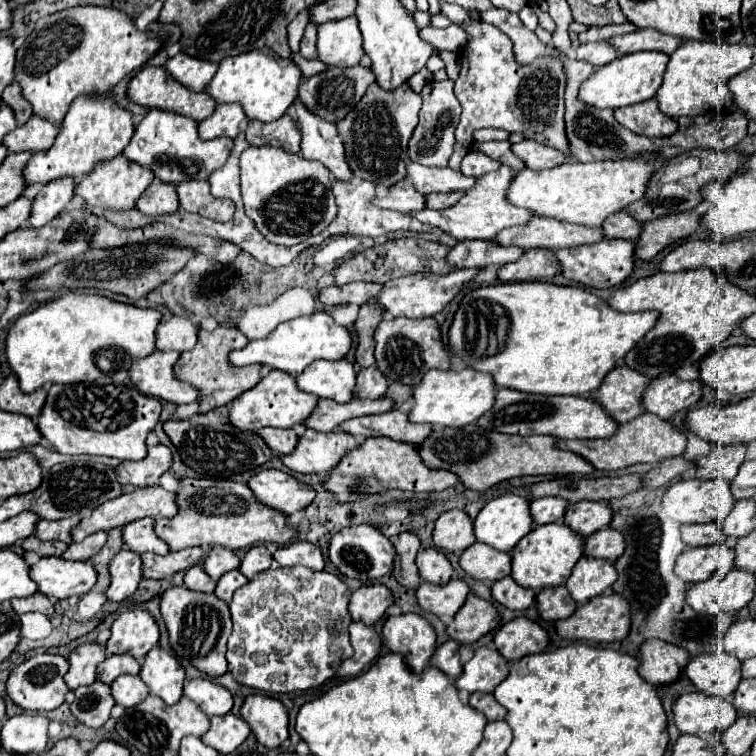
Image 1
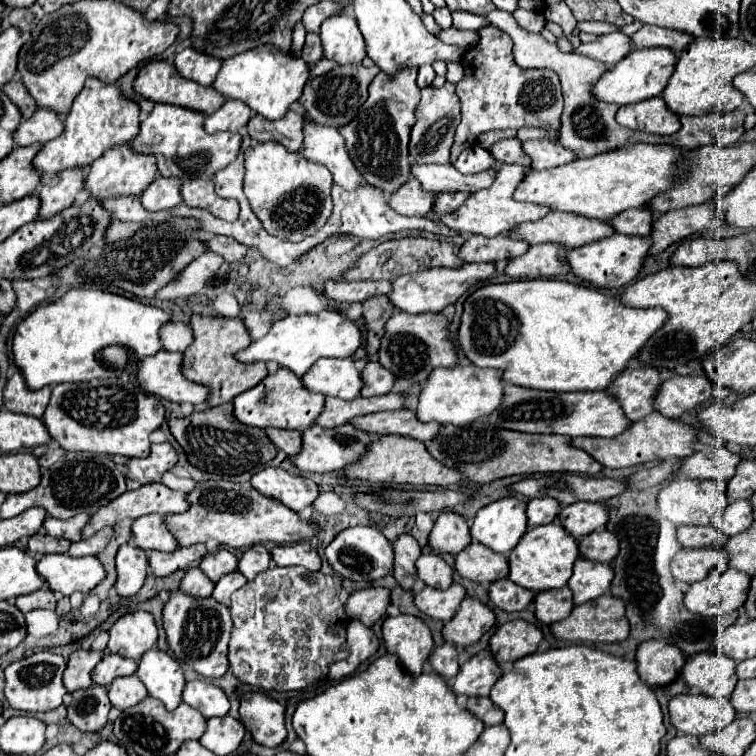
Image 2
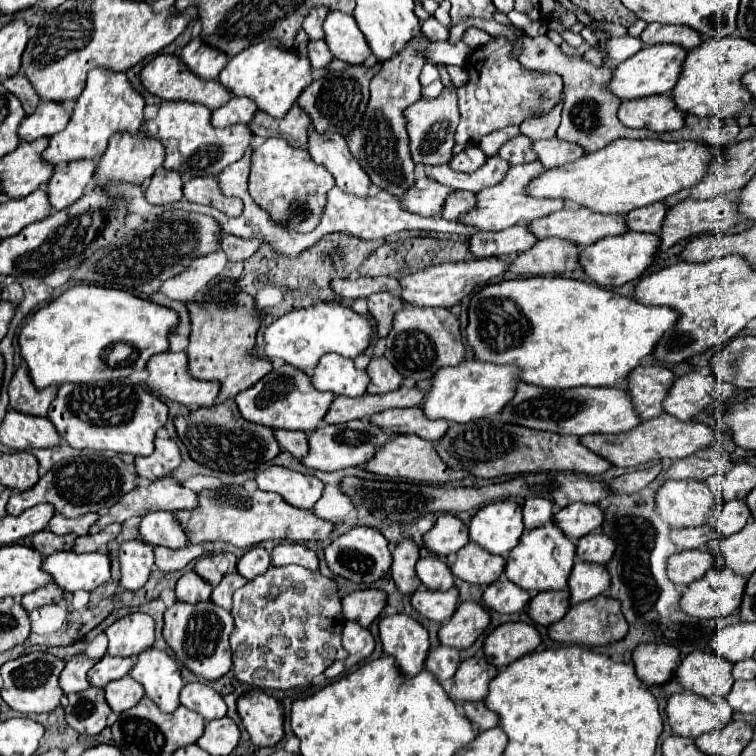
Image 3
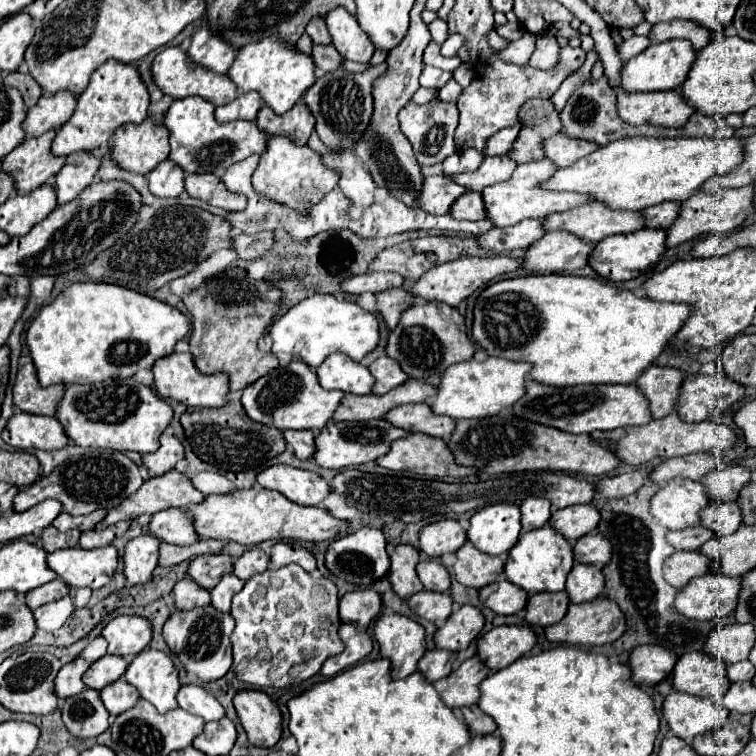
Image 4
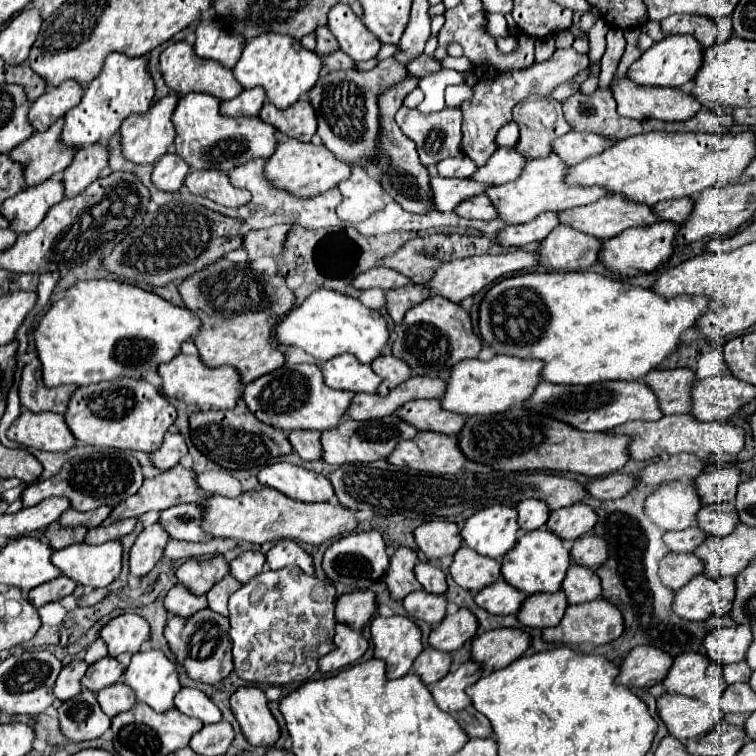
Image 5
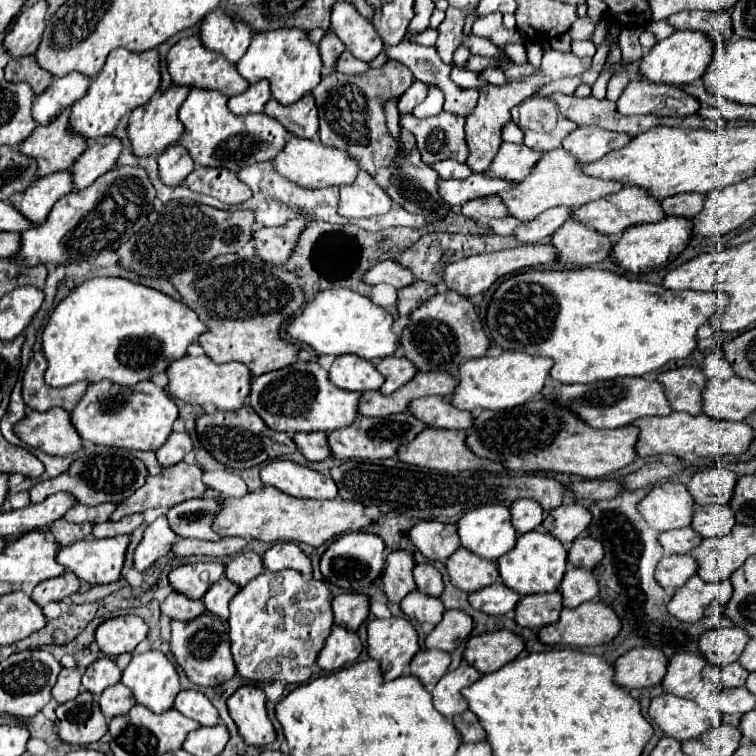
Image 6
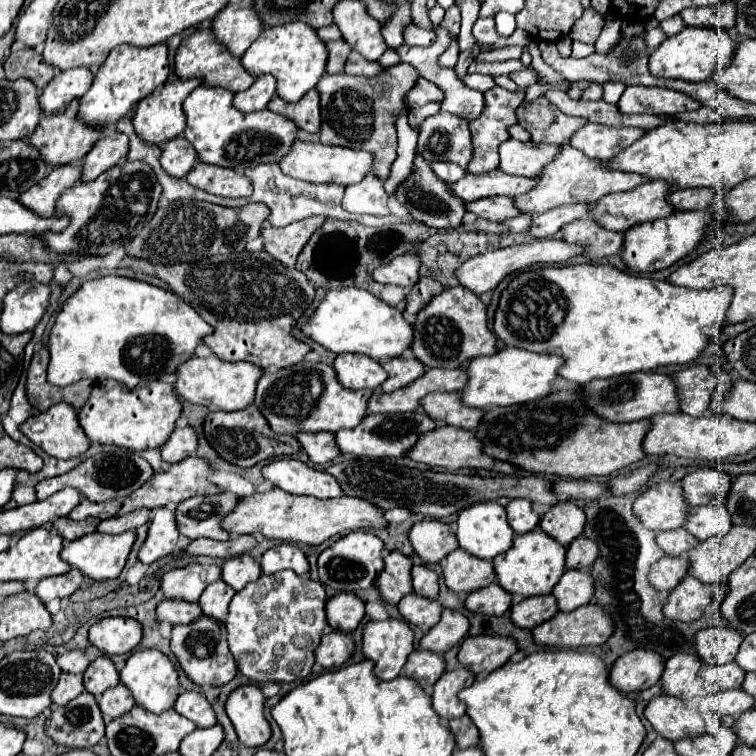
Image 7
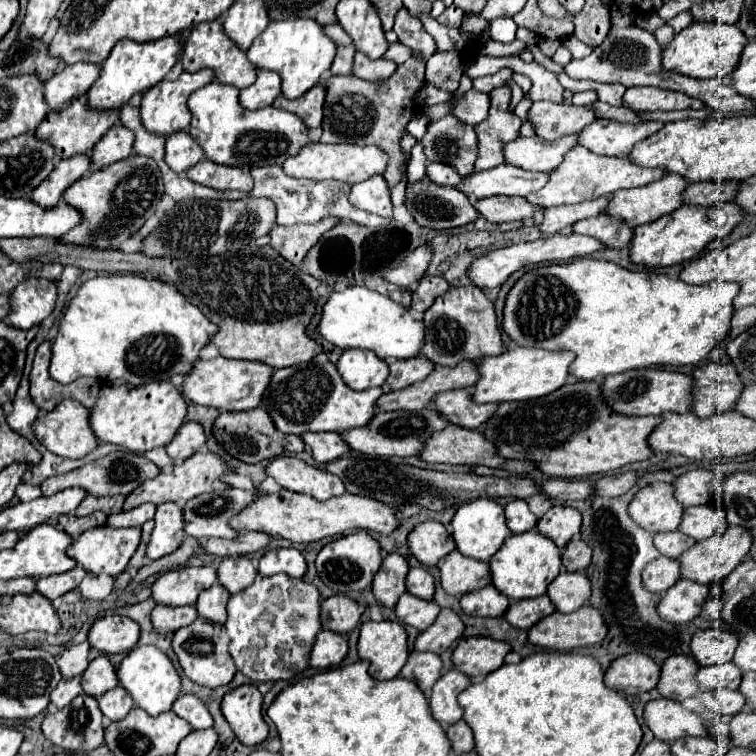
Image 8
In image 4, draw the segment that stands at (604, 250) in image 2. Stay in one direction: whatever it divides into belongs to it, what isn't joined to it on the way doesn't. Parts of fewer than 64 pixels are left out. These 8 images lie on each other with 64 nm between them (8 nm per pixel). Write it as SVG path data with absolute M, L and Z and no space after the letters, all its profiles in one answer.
M636 230L628 234L608 236L600 244L594 246L592 258L588 258L590 266L604 278L612 282L626 282L630 278L636 278L648 270L652 270L662 256L666 254L666 230Z

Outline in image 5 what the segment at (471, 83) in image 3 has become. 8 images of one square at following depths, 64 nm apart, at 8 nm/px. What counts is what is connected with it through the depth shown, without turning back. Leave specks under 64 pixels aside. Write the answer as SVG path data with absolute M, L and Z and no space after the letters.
M568 48L568 50L556 50L556 54L552 54L552 58L548 62L538 62L538 64L530 66L528 70L500 74L496 80L488 80L488 82L476 82L472 100L464 102L464 106L462 106L462 112L464 112L464 118L462 118L462 134L464 134L462 136L462 152L468 158L472 158L472 162L476 162L478 168L484 166L484 162L488 162L488 158L496 150L498 130L512 120L512 108L520 100L524 100L530 94L548 96L548 94L552 94L552 90L556 86L574 78L584 68L586 68L586 56Z

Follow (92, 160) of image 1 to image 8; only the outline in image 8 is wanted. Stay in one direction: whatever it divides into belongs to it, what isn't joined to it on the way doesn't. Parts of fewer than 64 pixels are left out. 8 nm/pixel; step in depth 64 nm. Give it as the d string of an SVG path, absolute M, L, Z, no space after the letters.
M166 36L152 42L132 42L132 40L120 40L110 56L102 62L100 78L92 84L88 90L88 104L92 108L120 108L124 106L134 94L144 92L164 80L168 70L180 60L184 52L184 42L180 36Z

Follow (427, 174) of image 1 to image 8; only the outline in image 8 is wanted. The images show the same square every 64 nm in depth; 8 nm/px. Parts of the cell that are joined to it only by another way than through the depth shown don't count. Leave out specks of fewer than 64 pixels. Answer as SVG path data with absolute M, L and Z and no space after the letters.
M568 134L564 138L556 138L556 142L544 142L544 138L518 138L514 142L508 142L504 146L506 164L520 166L526 170L538 170L538 172L550 172L564 162L564 154L572 150L576 144L576 134Z

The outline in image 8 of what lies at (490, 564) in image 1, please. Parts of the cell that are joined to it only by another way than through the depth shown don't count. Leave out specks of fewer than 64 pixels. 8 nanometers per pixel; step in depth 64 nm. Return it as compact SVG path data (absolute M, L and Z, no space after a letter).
M452 550L440 562L440 584L444 592L458 596L480 590L490 584L490 568L488 562L472 560L462 556L458 550Z

